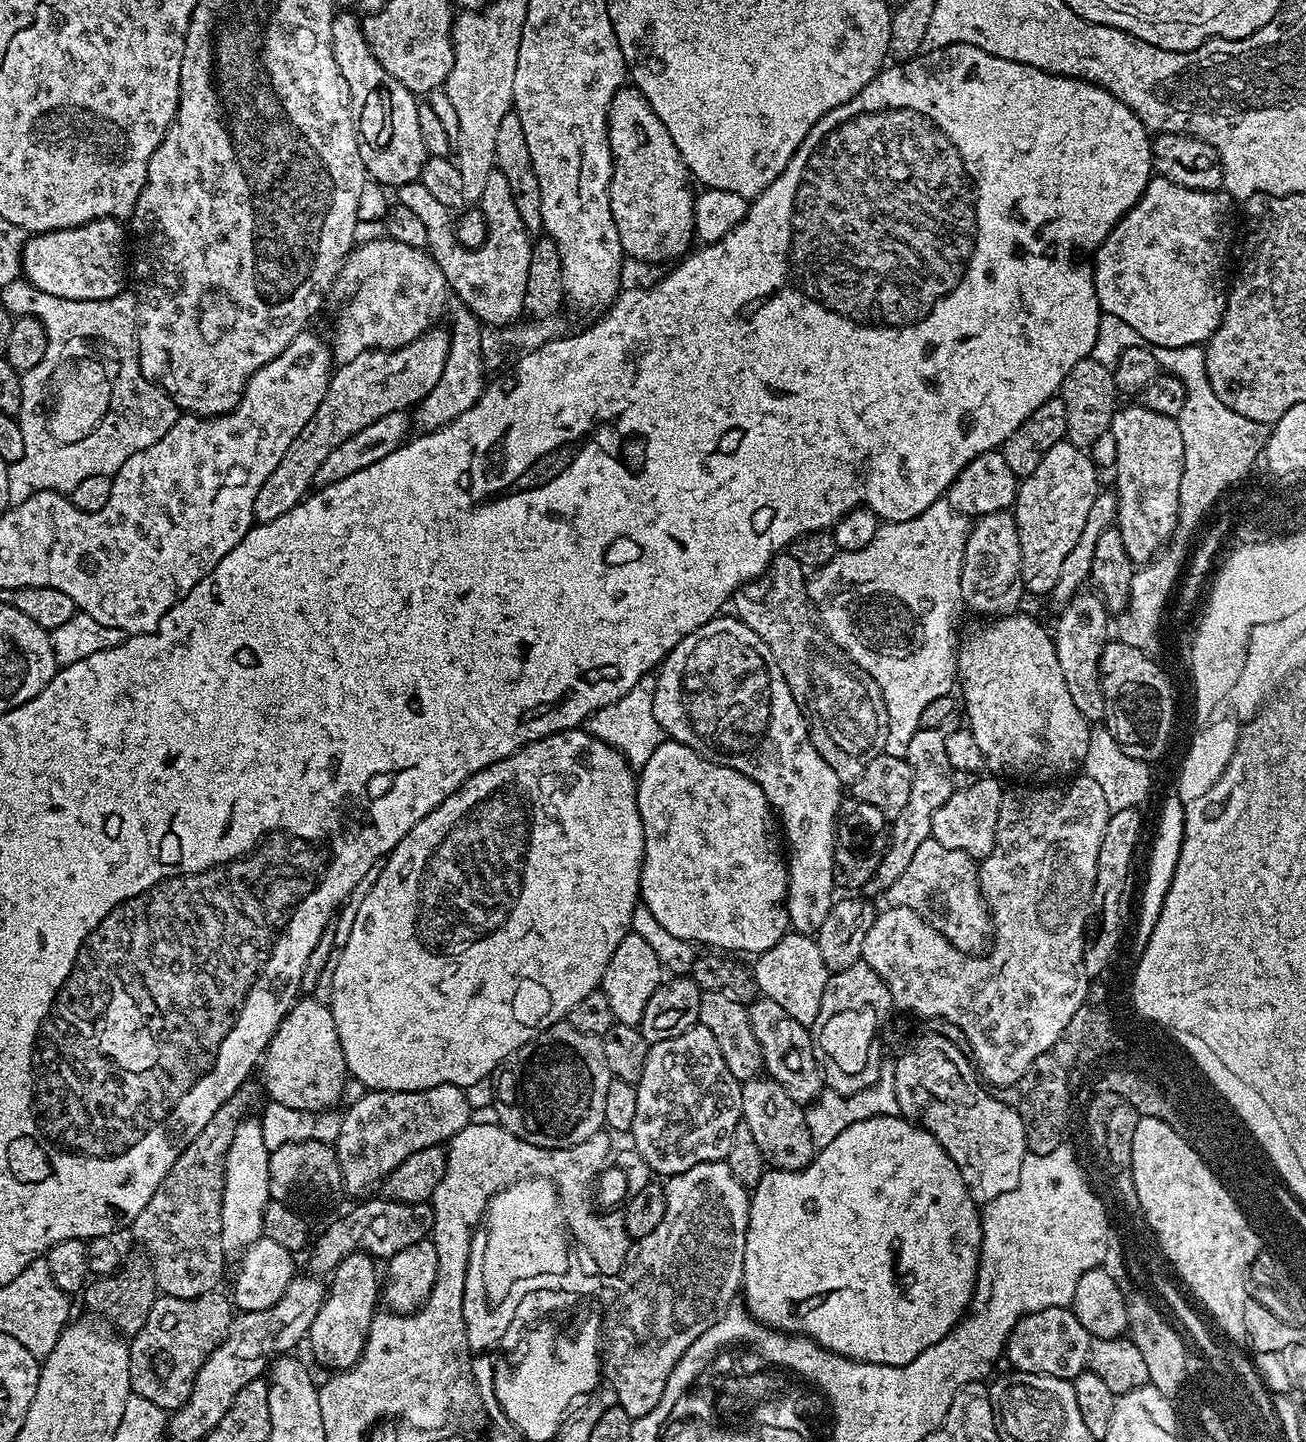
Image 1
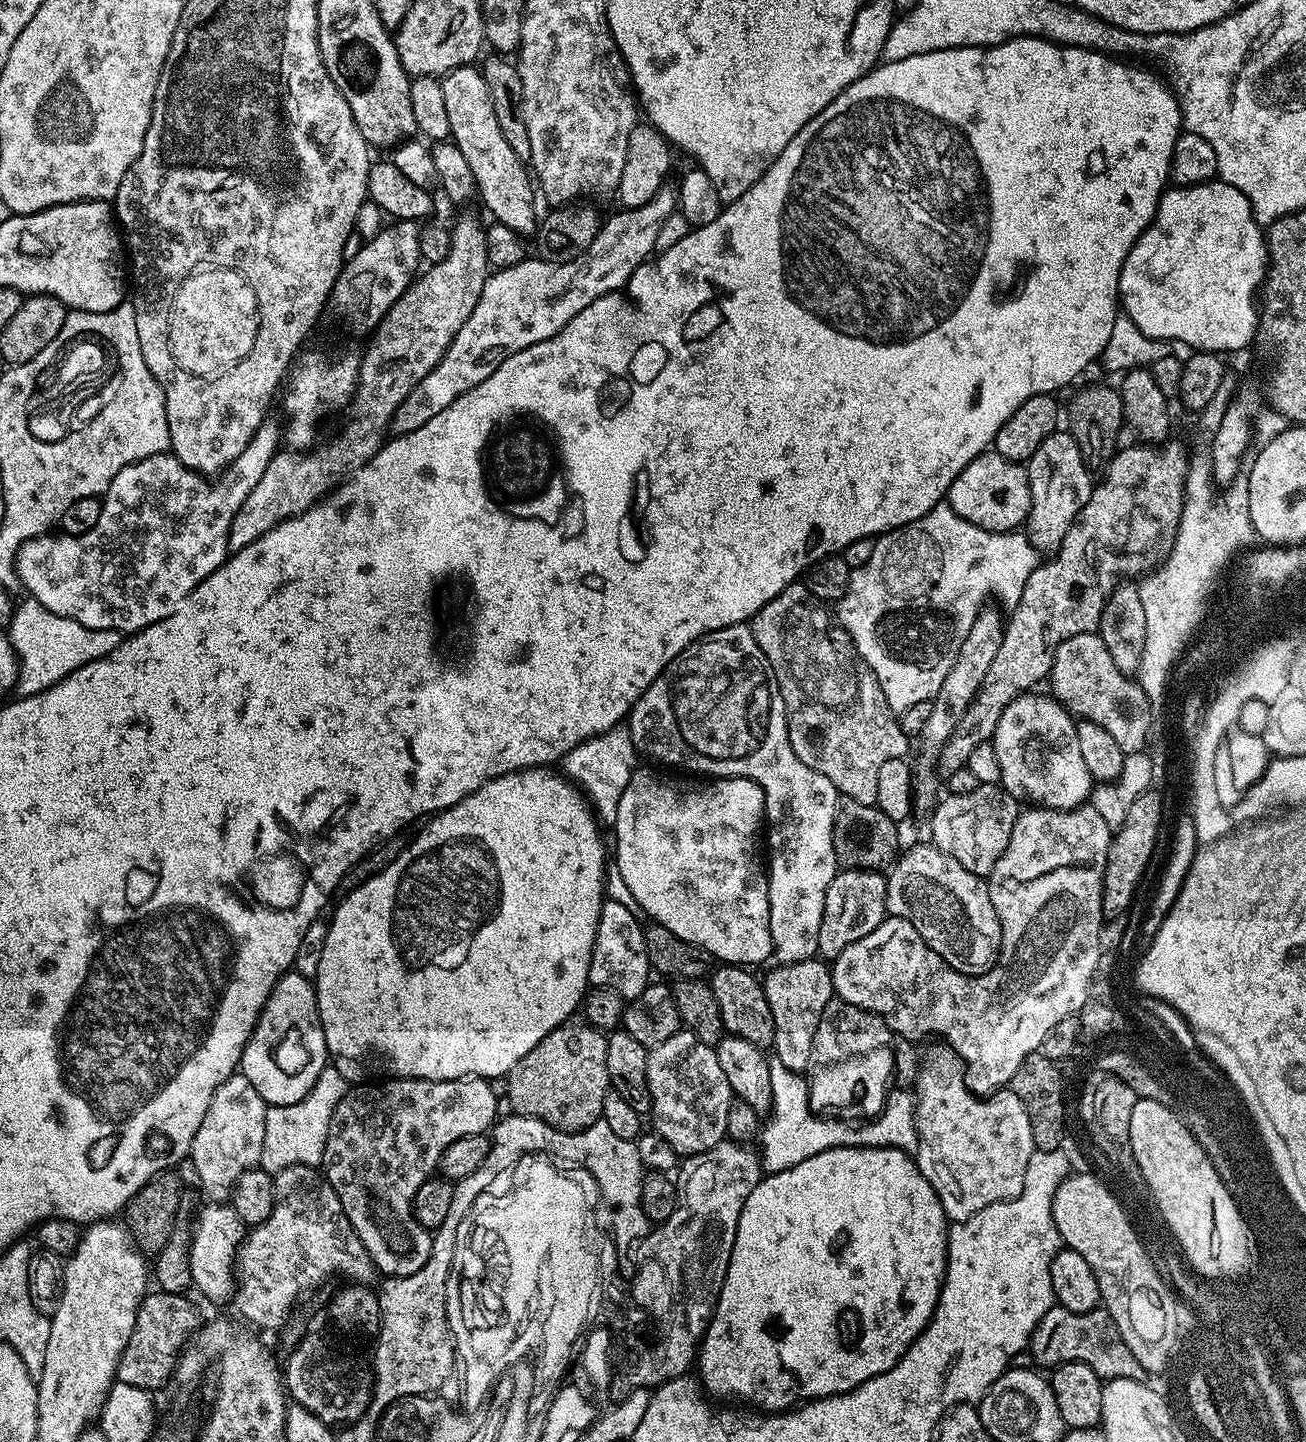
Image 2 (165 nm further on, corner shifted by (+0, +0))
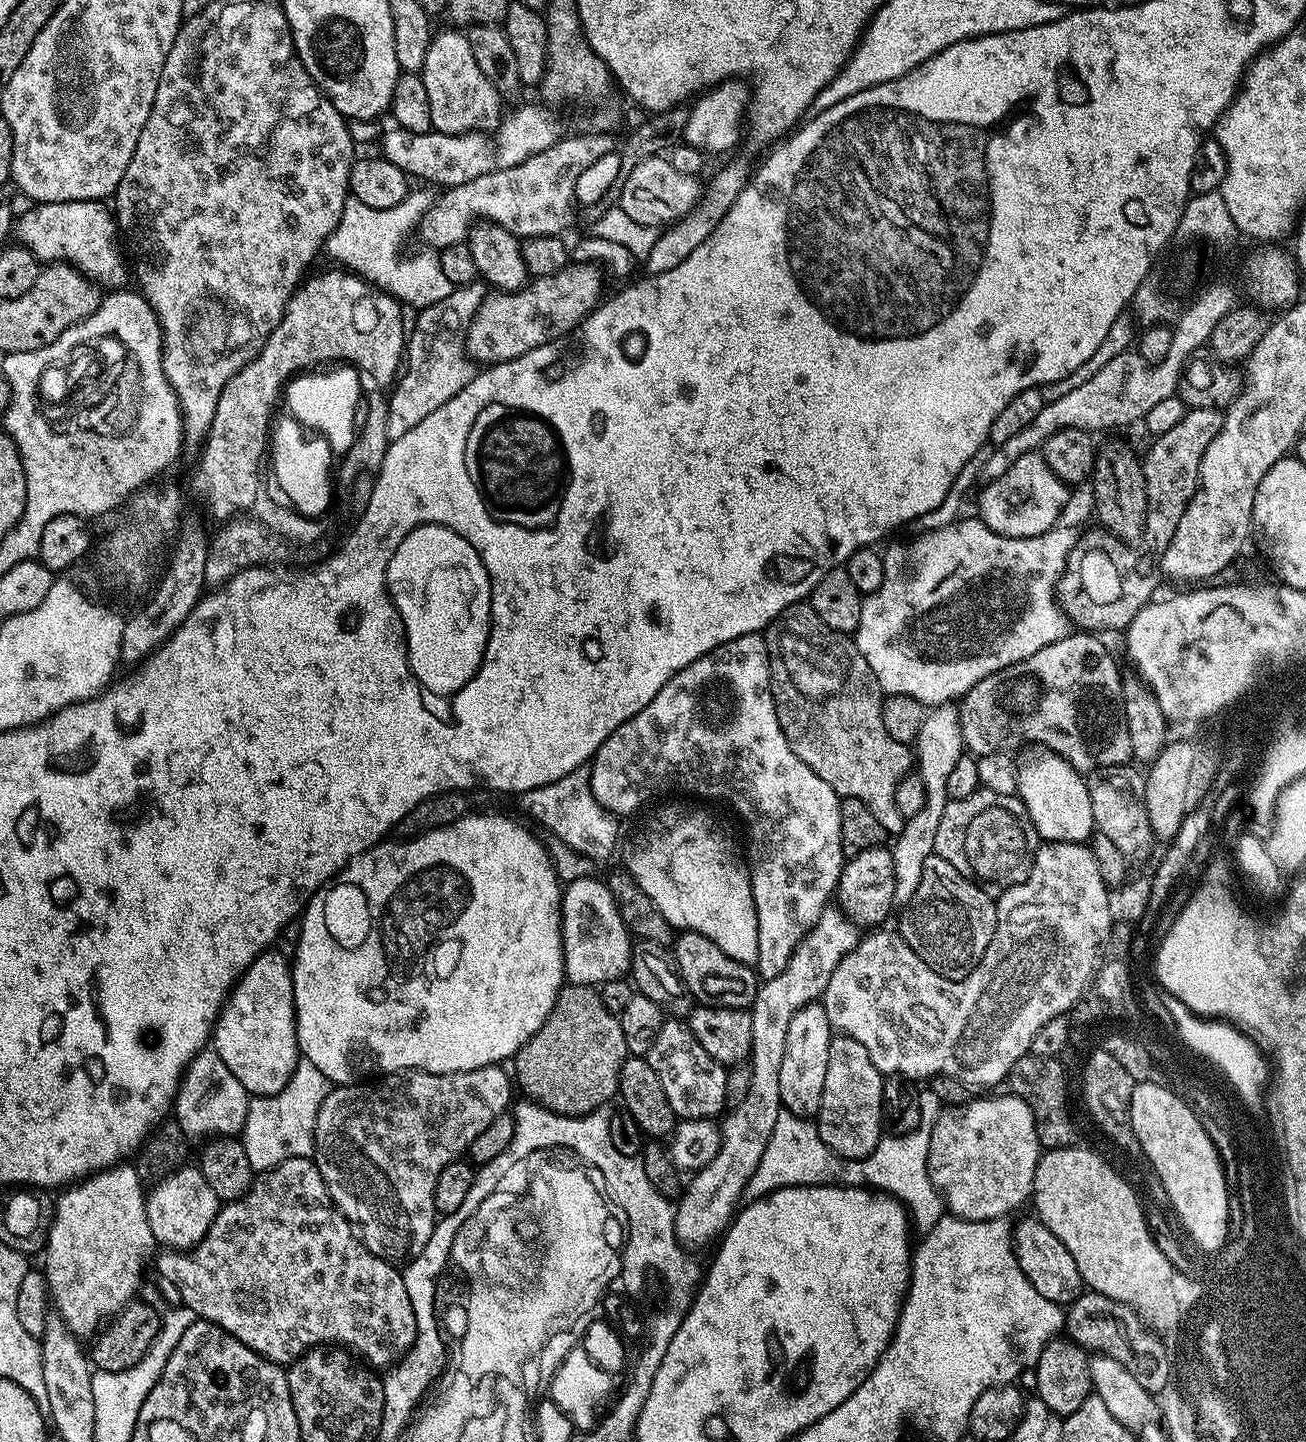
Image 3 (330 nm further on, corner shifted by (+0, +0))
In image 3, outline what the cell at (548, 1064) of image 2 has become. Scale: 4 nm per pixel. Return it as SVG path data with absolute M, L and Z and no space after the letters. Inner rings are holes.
M565 983L538 1034L516 1053L514 1080L535 1104L563 1116L585 1116L617 1095L620 1071L629 1055L619 1015L602 1006L599 991L586 984Z

